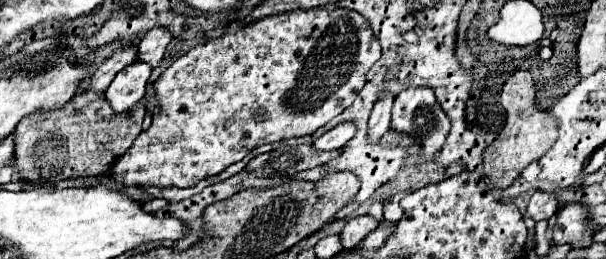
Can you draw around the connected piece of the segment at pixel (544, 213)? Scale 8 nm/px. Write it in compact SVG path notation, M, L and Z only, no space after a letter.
M534 192L528 206L526 214L532 216L532 220L550 220L558 212L558 202L554 194L544 194L544 192Z

